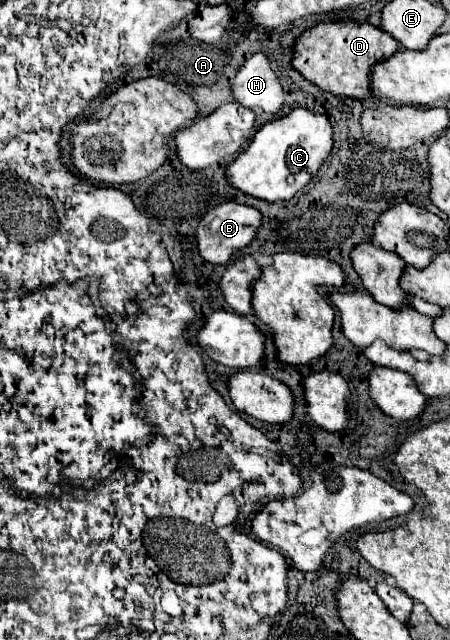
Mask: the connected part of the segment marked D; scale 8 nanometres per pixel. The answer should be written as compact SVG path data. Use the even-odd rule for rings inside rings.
M356 21L320 23L314 29L306 31L296 41L296 53L292 65L308 81L316 83L322 91L350 99L366 99L372 95L370 75L374 65L392 57L400 49L402 49L400 43L392 35L388 35L380 27L374 27L372 23L356 23Z

